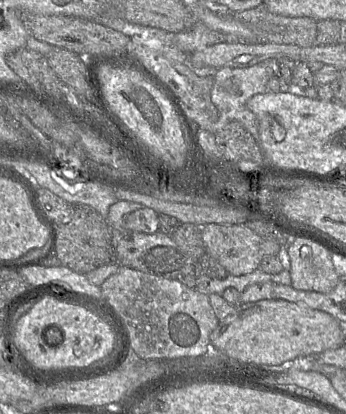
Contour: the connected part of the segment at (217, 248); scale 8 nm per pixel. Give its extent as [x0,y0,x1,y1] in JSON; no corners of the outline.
[202,224,290,276]

